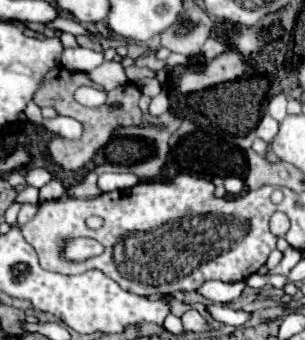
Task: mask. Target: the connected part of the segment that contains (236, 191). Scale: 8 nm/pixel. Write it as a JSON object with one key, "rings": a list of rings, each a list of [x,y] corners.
{"rings":[[[229,176],[224,178],[224,187],[228,194],[239,195],[243,191],[245,184],[241,178]]]}

